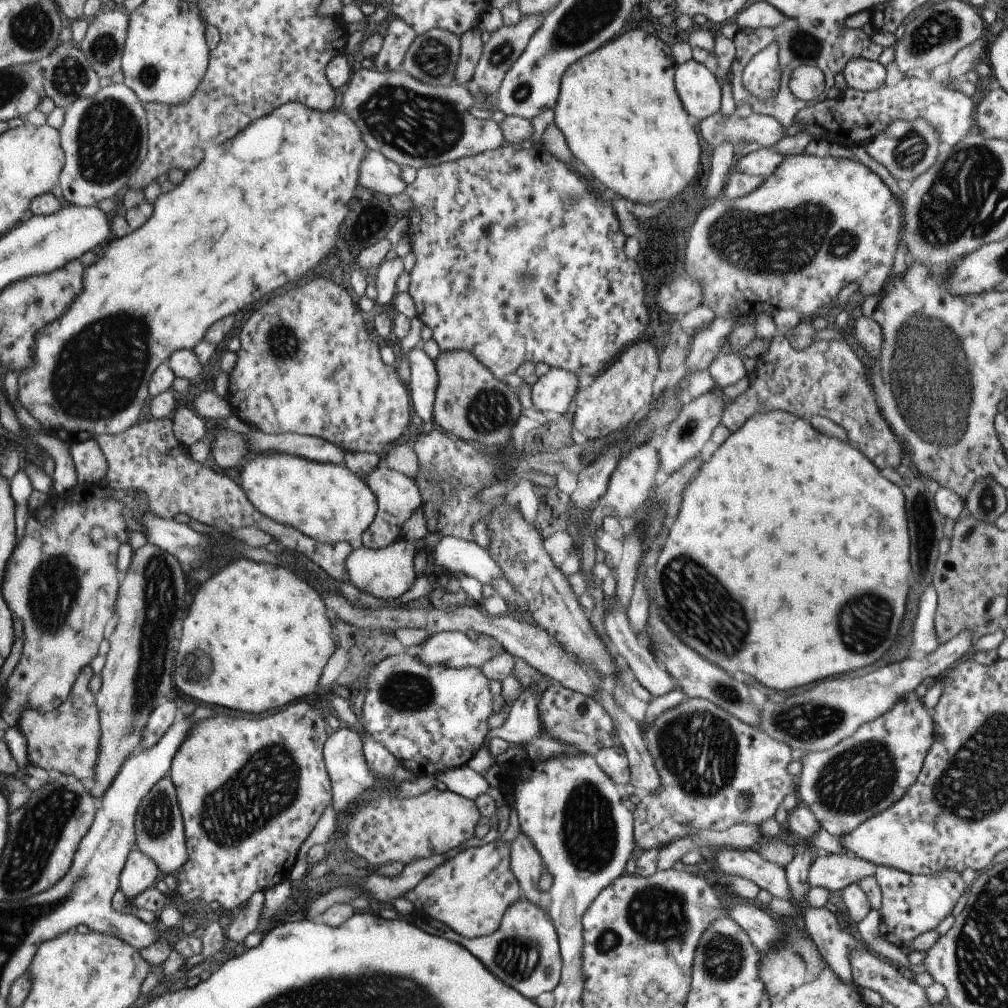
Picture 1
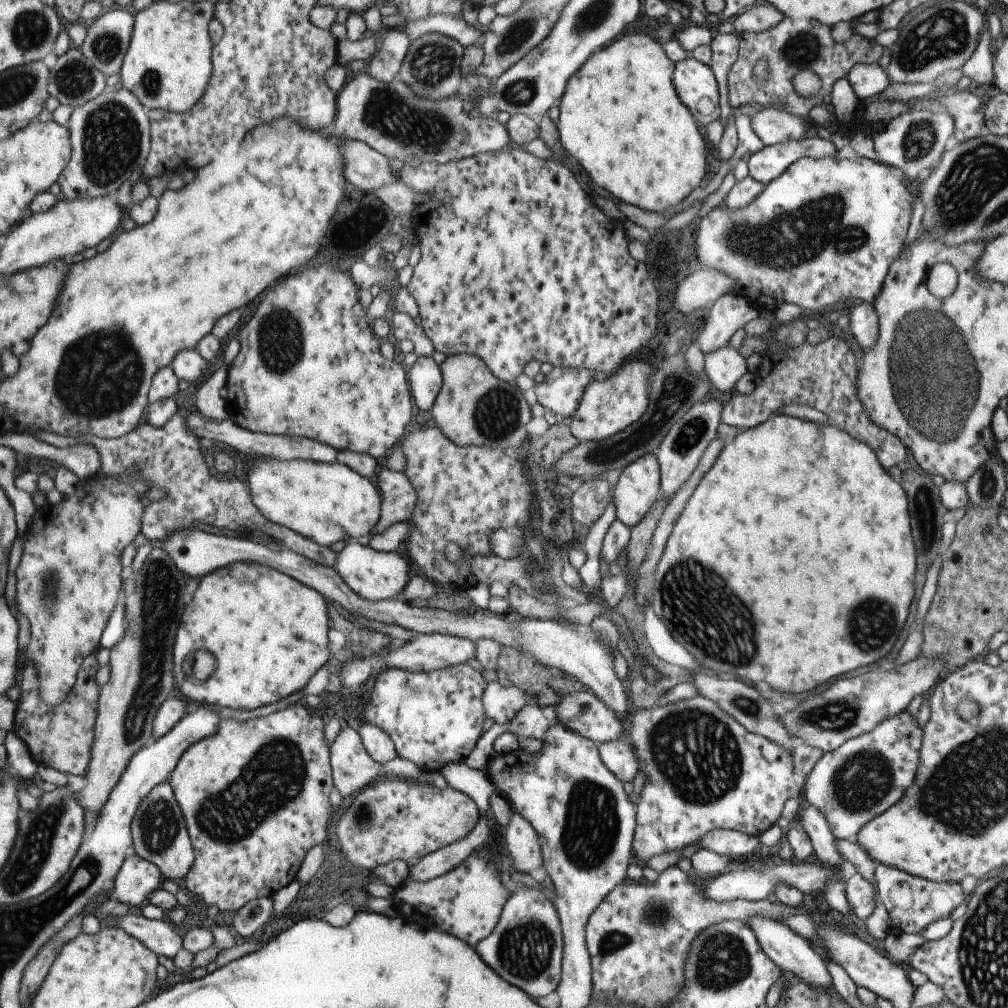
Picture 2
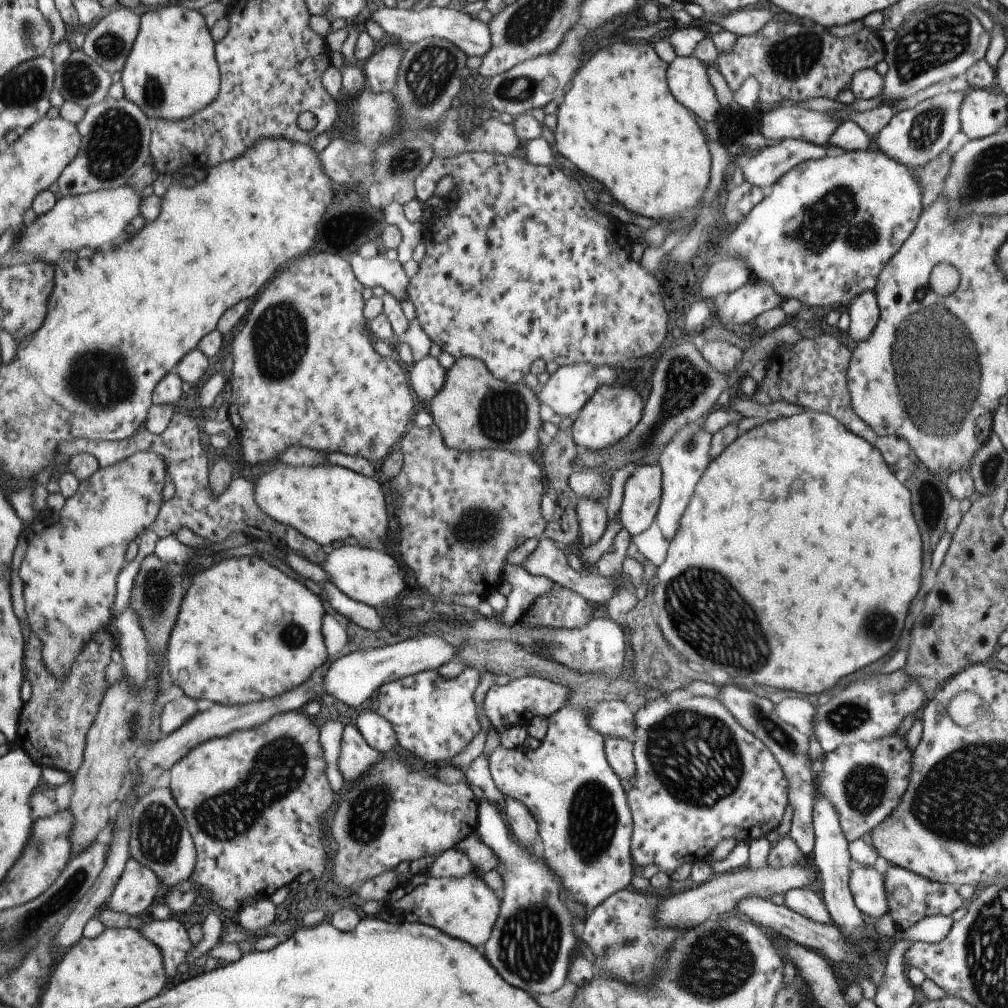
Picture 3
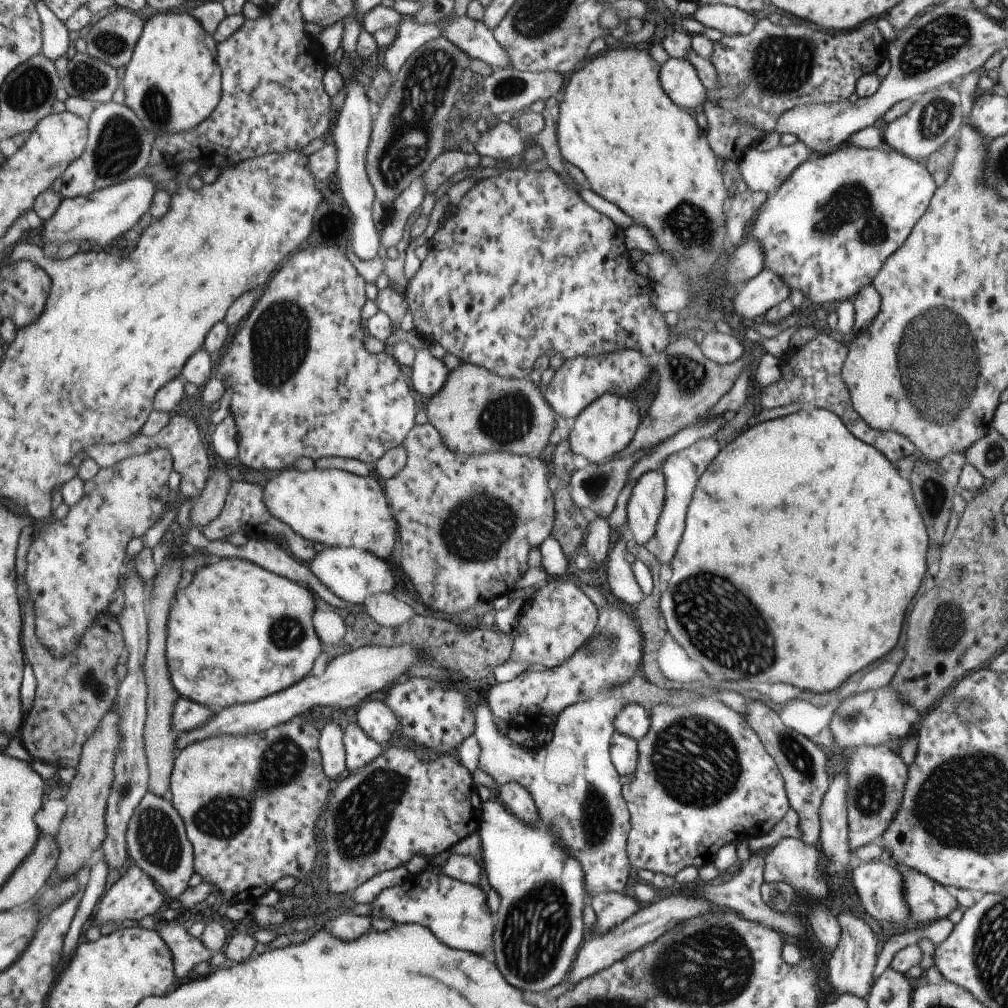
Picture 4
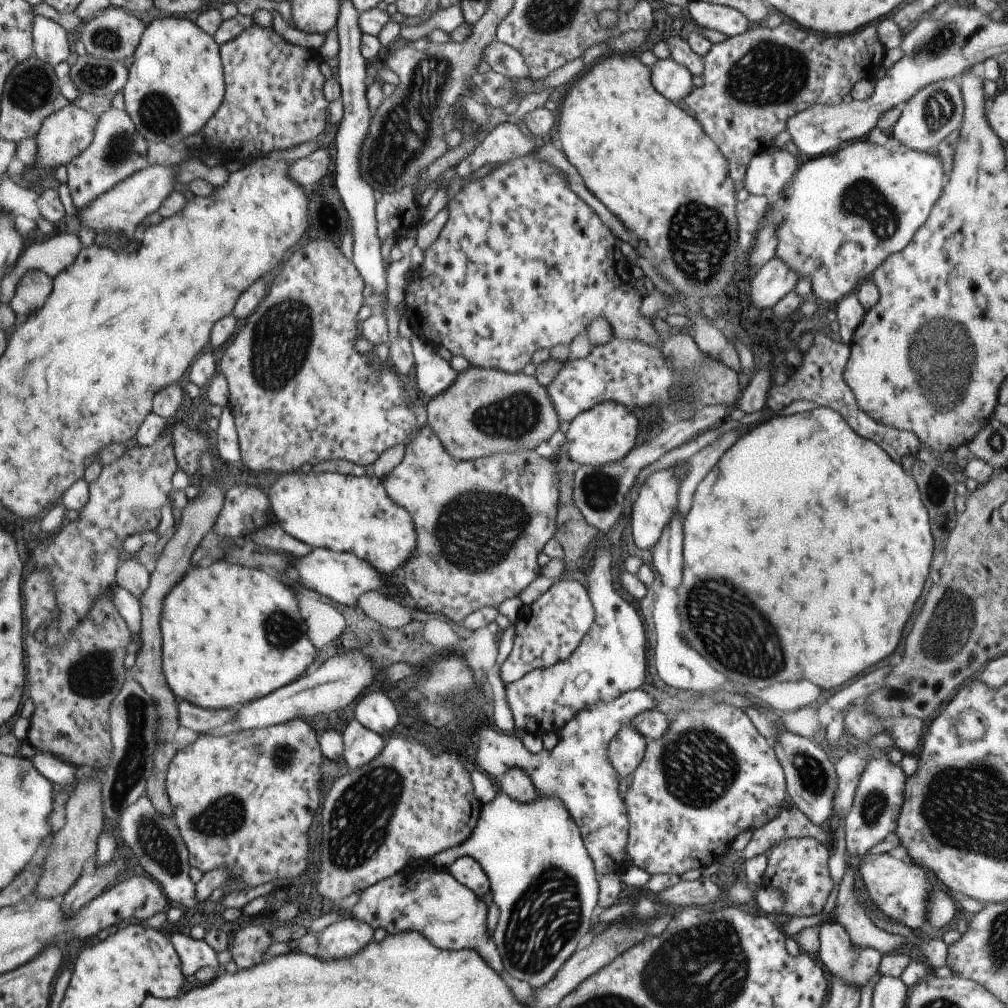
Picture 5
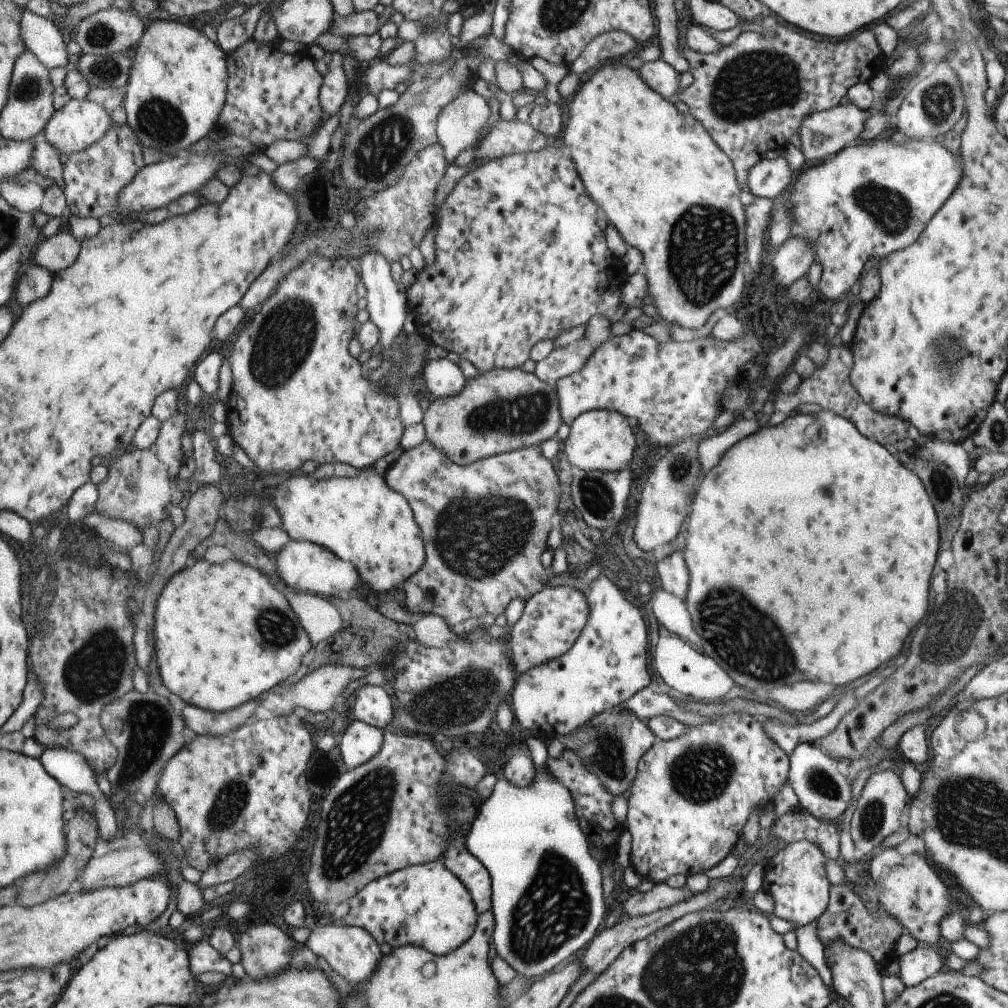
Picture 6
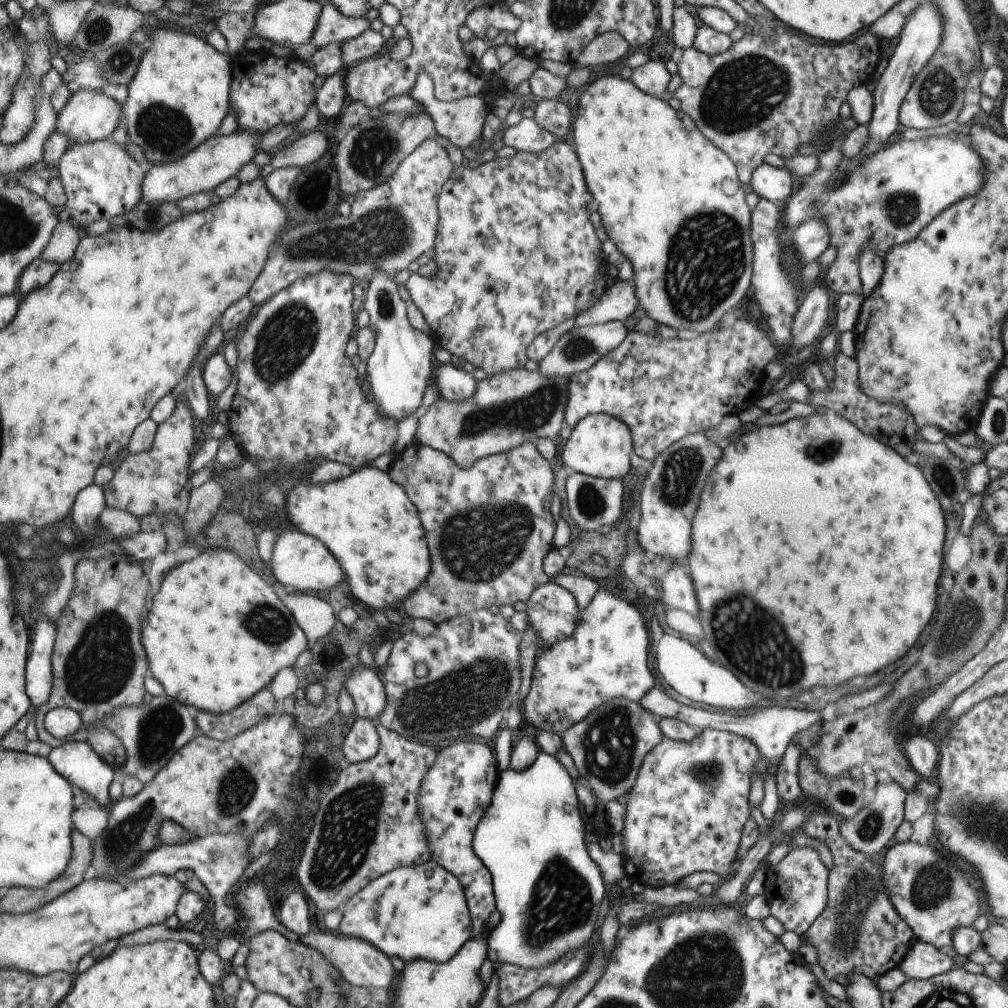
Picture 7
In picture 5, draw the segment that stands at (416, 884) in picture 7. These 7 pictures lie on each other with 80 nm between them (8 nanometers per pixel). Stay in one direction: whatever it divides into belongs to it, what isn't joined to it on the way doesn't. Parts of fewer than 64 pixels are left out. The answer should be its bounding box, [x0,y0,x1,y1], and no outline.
[347,868,503,976]

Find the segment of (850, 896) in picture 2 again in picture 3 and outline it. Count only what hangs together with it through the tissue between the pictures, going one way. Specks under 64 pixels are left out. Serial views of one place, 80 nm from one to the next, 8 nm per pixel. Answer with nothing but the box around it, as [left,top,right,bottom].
[848,866,889,921]

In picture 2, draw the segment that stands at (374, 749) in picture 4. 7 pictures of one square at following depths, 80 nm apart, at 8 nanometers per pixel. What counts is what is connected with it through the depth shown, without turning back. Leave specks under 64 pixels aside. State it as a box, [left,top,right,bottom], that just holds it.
[328,725,421,797]

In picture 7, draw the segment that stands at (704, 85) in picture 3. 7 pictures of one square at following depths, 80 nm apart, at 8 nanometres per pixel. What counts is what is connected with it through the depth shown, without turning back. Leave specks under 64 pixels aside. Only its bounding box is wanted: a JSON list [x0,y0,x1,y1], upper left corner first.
[630,60,671,98]

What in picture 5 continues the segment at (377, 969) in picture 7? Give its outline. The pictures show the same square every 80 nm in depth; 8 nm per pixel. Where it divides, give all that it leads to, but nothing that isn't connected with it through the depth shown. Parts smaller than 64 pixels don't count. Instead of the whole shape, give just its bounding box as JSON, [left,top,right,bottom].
[315,916,373,958]

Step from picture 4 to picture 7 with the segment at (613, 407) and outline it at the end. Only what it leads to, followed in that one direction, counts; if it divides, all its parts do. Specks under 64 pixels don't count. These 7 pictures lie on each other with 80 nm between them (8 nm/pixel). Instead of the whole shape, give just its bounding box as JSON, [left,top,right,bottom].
[561,414,632,480]

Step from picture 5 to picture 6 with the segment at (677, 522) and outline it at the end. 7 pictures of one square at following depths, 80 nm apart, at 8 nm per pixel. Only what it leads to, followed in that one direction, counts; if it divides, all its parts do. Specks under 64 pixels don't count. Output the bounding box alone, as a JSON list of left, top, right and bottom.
[655,550,688,602]

